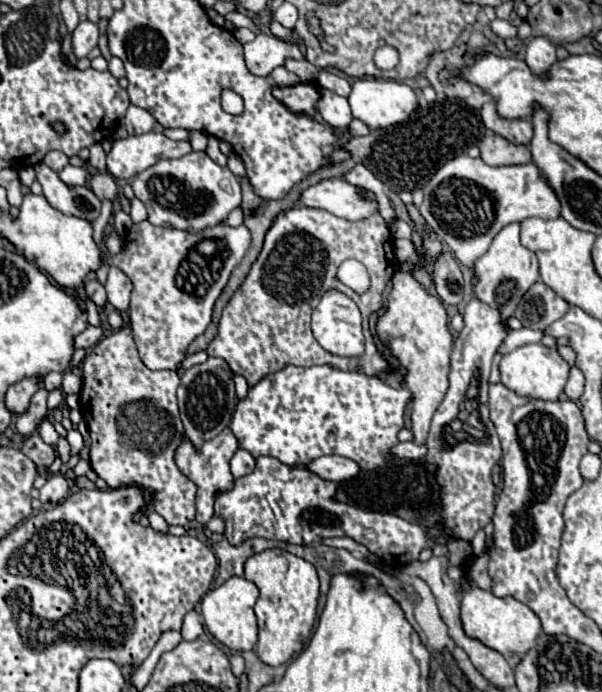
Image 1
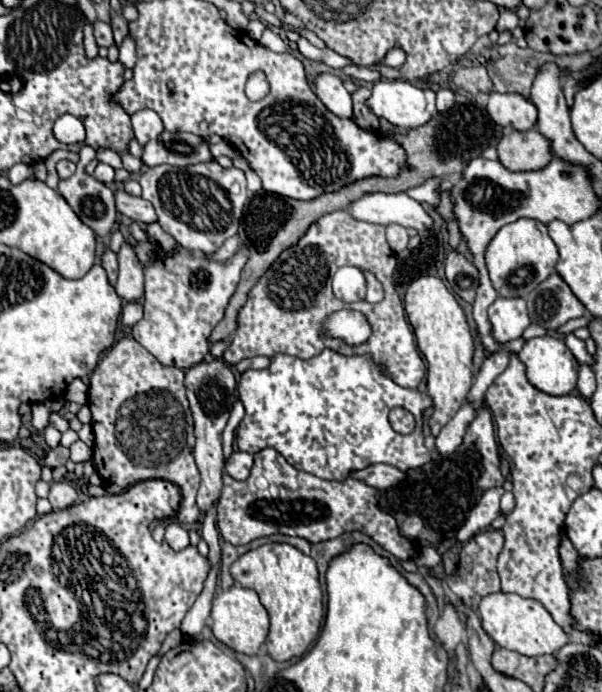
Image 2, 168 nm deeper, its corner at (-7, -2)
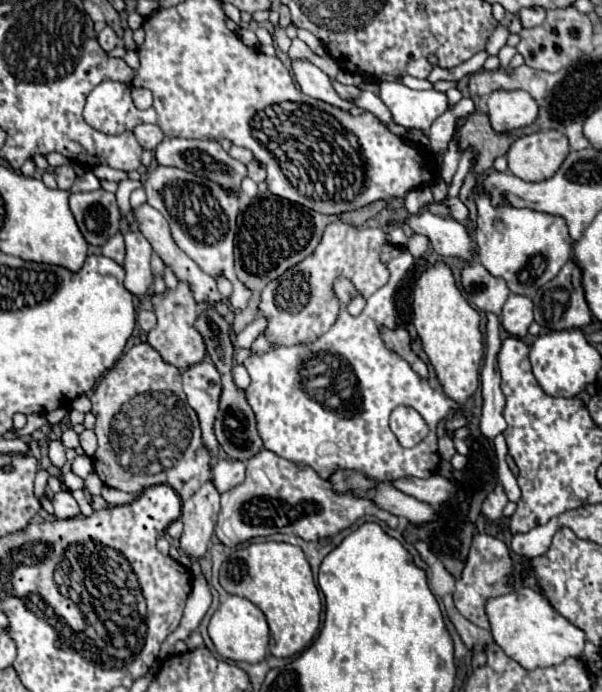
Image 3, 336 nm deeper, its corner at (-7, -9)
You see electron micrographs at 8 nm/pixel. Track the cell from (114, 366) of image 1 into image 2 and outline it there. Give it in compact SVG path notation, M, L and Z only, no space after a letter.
M122 338L108 348L100 358L96 370L90 376L88 406L92 410L92 430L94 430L94 468L96 472L120 488L130 488L140 480L162 478L180 488L182 502L176 518L182 526L190 526L202 518L196 506L196 494L200 486L200 474L194 462L194 426L188 400L184 394L184 372L180 368L162 366L142 344L134 338Z

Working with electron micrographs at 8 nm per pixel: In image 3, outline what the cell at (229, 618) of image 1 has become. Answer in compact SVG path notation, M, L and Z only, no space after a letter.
M230 595L224 603L220 603L220 607L210 617L208 633L210 633L210 639L216 647L216 651L224 659L260 663L268 653L268 623L264 619L264 613L244 597Z

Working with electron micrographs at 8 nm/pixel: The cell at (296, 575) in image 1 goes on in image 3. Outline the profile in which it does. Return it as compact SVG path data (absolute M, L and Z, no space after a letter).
M264 541L248 547L234 547L230 559L220 569L220 585L226 593L252 601L266 615L270 627L270 653L274 647L274 657L298 655L319 631L322 599L306 555L298 545Z

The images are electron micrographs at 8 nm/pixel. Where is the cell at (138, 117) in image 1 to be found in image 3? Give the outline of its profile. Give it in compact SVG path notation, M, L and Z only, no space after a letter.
M138 125L134 129L134 135L138 139L138 143L144 147L144 149L156 149L156 145L164 139L164 133L156 127L156 125Z

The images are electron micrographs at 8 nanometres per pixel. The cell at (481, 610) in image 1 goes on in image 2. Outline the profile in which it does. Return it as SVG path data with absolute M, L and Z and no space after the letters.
M488 594L482 598L478 606L478 614L482 620L482 628L486 634L502 648L520 652L524 656L542 656L554 654L564 644L570 642L570 636L552 620L548 610L530 598L522 598L518 594Z

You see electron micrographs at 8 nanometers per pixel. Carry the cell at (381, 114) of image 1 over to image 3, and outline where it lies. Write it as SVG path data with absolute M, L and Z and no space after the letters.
M380 83L380 97L392 111L398 125L428 131L430 125L448 109L448 97L442 91L416 91L402 83Z

